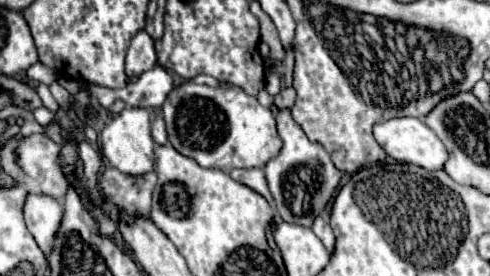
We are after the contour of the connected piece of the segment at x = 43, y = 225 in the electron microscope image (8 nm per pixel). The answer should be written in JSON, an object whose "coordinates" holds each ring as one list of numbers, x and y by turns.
{"coordinates":[[30,194,26,200,26,206,24,206,26,226,46,256,54,248,54,238,60,228,62,214,64,214,62,206,50,196]]}

